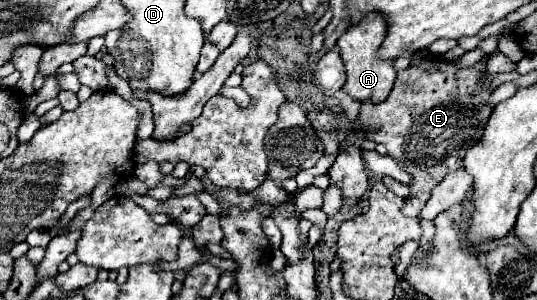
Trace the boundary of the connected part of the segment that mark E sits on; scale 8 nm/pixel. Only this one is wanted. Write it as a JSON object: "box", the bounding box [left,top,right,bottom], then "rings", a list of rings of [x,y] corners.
{"box":[362,55,492,217],"rings":[[[428,55],[418,67],[408,67],[398,73],[394,89],[384,103],[362,103],[362,127],[380,127],[380,131],[368,133],[368,139],[386,145],[388,155],[412,177],[410,197],[402,207],[404,215],[418,217],[432,189],[448,173],[462,167],[466,149],[482,137],[484,125],[492,113],[492,107],[486,103],[490,91],[482,87],[484,77],[486,73],[478,67],[456,69],[454,63],[438,55]]]}

